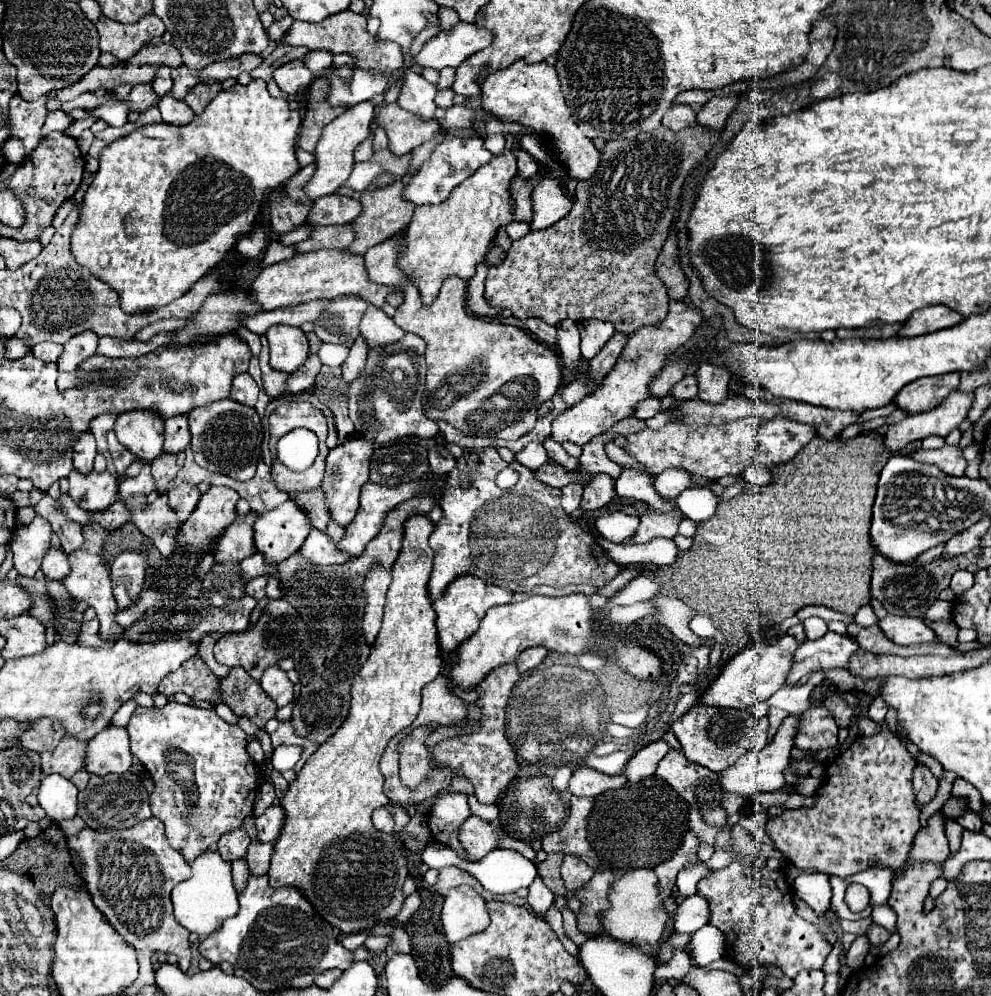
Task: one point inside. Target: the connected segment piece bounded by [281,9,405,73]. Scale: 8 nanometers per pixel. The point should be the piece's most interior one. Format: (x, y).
(346, 32)

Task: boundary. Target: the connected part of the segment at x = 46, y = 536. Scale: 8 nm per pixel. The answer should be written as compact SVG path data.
M35 517L29 527L19 527L13 533L13 565L23 577L35 577L41 569L41 561L51 547L51 523L43 517Z

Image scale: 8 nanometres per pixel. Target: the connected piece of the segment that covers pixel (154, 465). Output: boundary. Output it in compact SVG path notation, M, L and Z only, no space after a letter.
M161 453L157 459L149 463L159 493L163 493L165 485L177 475L177 471L183 467L183 461L185 461L185 453Z

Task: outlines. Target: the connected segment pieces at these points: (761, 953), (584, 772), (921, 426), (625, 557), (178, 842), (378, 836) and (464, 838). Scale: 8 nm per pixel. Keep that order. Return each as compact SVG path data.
M731 829L719 831L715 837L715 845L727 845L727 851L735 859L725 869L711 871L705 879L701 879L697 883L697 893L709 901L709 923L725 933L727 955L745 963L747 967L775 963L791 979L803 969L821 969L831 951L831 943L815 925L807 923L795 913L793 891L785 879L785 867L789 863L785 855L775 849L773 855L781 859L781 867L769 871L765 867L766 858L761 853L757 863L754 862L749 867L741 859L737 859Z
M577 767L569 781L569 789L577 797L597 797L609 789L621 789L627 783L625 775L605 775L591 767Z
M953 391L935 409L909 415L901 423L891 425L887 431L885 443L887 443L889 451L895 453L899 449L903 449L907 443L911 443L915 439L923 439L927 435L947 437L947 433L957 429L959 423L967 417L971 405L973 405L973 393Z
M599 537L597 543L609 553L611 559L615 559L623 567L635 567L635 565L671 565L679 553L677 545L671 539L657 537L643 545L611 545L607 539Z
M169 701L165 707L137 707L127 725L131 737L131 753L151 773L155 781L155 793L151 795L151 811L165 823L165 835L169 845L179 851L185 861L201 855L219 837L231 829L239 829L243 819L253 811L253 799L257 793L257 765L247 755L247 735L239 725L225 723L213 709L199 709Z
M413 515L409 517L405 523L403 523L403 545L401 545L401 551L399 551L399 557L395 559L393 567L391 567L391 575L393 575L393 583L389 585L387 589L387 601L385 601L385 615L383 615L383 625L381 625L381 631L379 631L379 637L375 639L375 643L371 645L371 653L369 653L369 659L365 661L365 665L361 667L361 671L357 673L353 685L351 685L351 709L349 709L349 715L345 719L345 723L333 733L333 737L329 737L325 743L319 745L319 749L307 759L305 767L301 769L301 773L297 773L297 779L289 783L289 789L285 793L285 797L281 799L281 805L287 813L287 823L275 843L275 853L271 857L271 869L269 869L269 883L273 887L283 887L283 885L297 885L305 897L309 897L309 901L313 901L313 907L317 911L321 911L321 917L325 917L333 927L339 927L343 933L357 933L357 931L369 931L377 921L383 921L383 919L393 919L395 913L401 909L401 903L403 903L403 893L401 893L401 887L403 887L403 881L407 879L409 871L407 871L407 859L403 857L401 853L401 847L399 847L399 839L395 835L389 835L389 833L381 833L373 827L373 821L371 821L371 813L375 807L383 807L383 805L389 805L389 799L385 797L383 793L383 775L379 771L379 759L389 743L389 739L393 735L397 735L401 729L409 727L415 717L419 715L419 705L421 705L421 689L423 685L435 681L439 675L441 675L441 669L443 669L443 653L439 649L439 641L437 641L437 613L433 609L433 601L429 597L429 591L427 591L427 583L429 583L429 577L431 577L431 565L433 565L433 551L429 549L429 537L433 533L433 521L427 517L427 515Z
M471 815L465 825L461 825L459 841L467 851L467 859L479 861L483 859L491 849L497 847L497 841L503 839L507 831L495 823L483 821L477 815Z

